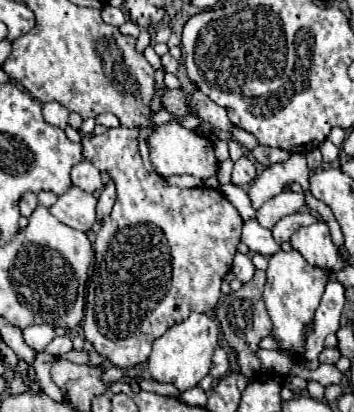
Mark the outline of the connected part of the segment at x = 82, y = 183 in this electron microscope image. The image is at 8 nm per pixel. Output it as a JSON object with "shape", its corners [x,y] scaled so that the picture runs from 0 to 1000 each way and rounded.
{"shape":[[[223,393],[206,413],[201,413],[201,437],[212,451],[223,451],[240,466],[274,466],[291,456],[285,447],[285,422],[280,413],[257,398],[257,393]]]}

